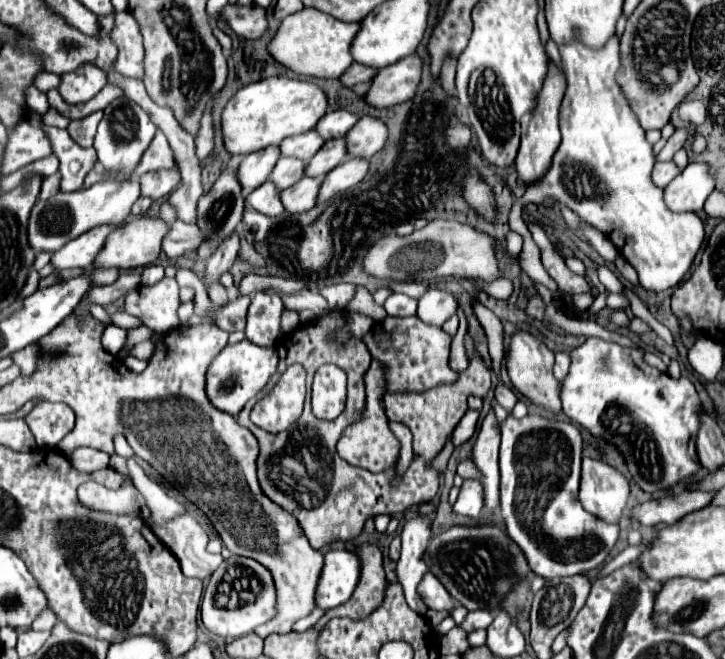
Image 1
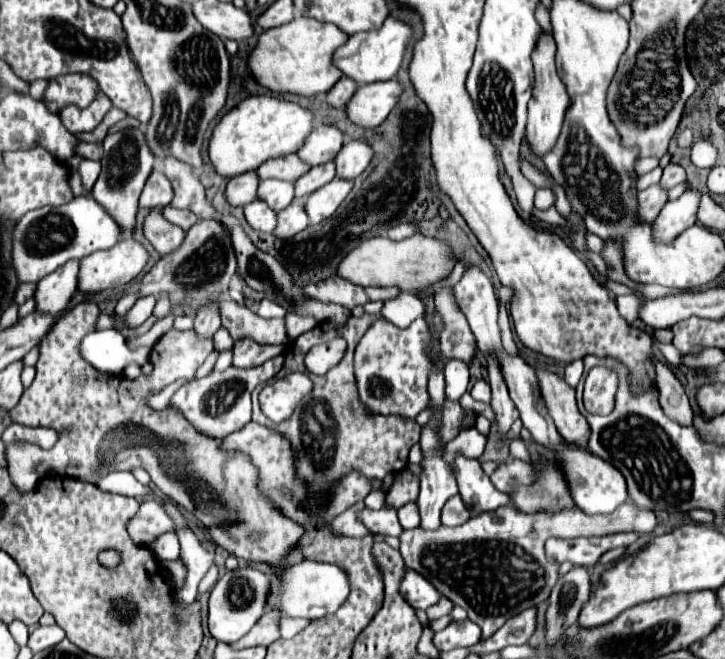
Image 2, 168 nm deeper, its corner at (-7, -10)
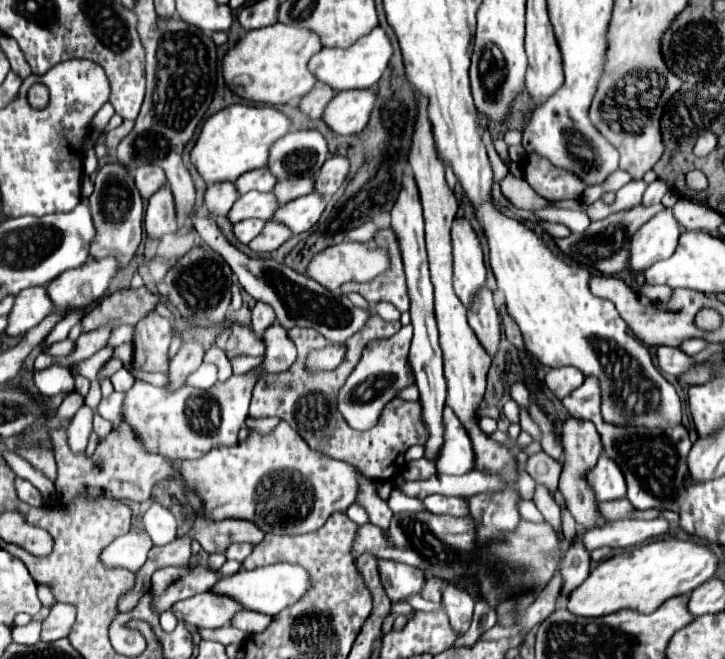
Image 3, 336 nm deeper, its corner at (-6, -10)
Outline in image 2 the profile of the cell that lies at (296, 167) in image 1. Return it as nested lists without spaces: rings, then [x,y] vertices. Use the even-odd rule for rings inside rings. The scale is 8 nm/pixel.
[[[263,180],[259,184],[259,198],[265,200],[275,212],[285,208],[295,198],[295,184],[287,180]]]

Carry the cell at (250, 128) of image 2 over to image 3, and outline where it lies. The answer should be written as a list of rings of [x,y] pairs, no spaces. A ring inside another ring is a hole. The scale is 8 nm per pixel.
[[[232,104],[216,112],[202,124],[200,136],[194,148],[190,150],[190,162],[206,184],[226,182],[226,180],[234,182],[244,172],[264,168],[270,144],[282,138],[288,130],[290,130],[290,120],[282,112],[270,106]]]

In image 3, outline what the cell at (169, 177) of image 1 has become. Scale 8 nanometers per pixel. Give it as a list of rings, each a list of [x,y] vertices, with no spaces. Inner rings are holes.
[[[146,164],[146,166],[140,166],[136,170],[136,188],[140,190],[142,198],[150,198],[162,184],[166,184],[166,176],[162,172],[162,168],[158,168],[156,164]]]

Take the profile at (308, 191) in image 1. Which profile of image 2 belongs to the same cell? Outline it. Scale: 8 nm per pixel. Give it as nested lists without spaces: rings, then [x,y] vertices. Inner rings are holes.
[[[295,200],[287,208],[283,208],[277,214],[277,220],[279,220],[279,224],[277,224],[273,234],[277,234],[279,238],[291,238],[297,232],[305,230],[307,224],[309,224],[309,218],[307,218],[307,212],[305,212],[305,204],[301,200]]]

